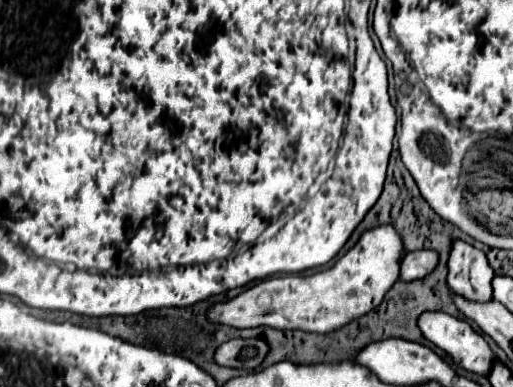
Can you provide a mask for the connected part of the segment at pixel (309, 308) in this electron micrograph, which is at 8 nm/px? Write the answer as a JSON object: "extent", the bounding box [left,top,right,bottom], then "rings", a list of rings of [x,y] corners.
{"extent":[211,224,405,334],"rings":[[[393,224],[365,230],[357,244],[341,256],[333,268],[311,276],[279,276],[269,278],[245,290],[237,298],[215,304],[211,318],[235,328],[269,326],[277,330],[303,330],[315,334],[329,334],[359,316],[375,310],[385,294],[393,288],[401,274],[401,260],[405,256],[403,240]]]}

